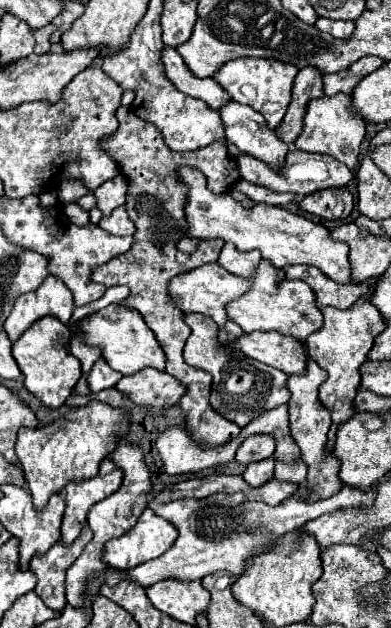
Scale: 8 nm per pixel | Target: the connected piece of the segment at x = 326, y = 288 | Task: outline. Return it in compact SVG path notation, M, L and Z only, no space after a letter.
M286 266L282 270L284 270L286 278L300 278L304 282L310 282L310 286L316 294L318 308L334 306L334 308L346 310L360 296L366 296L372 290L372 286L368 286L368 284L338 284L338 282L326 278L326 274L322 274L322 270L314 270L314 266Z

